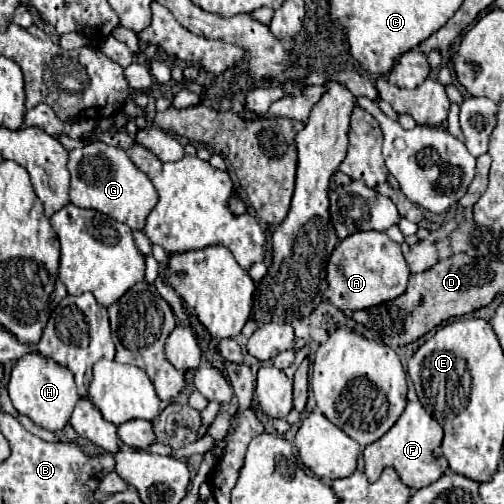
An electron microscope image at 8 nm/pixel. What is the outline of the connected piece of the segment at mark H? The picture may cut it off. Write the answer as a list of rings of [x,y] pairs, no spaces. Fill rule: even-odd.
[[[29,354],[13,366],[7,390],[15,410],[19,414],[27,414],[27,418],[31,418],[37,426],[49,432],[59,432],[69,424],[71,412],[79,400],[73,374],[57,362],[43,358],[39,354]]]

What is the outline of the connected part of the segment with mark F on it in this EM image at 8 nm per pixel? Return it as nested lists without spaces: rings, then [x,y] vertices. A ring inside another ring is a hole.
[[[407,402],[407,408],[403,410],[395,426],[377,442],[365,446],[363,460],[365,460],[367,480],[375,482],[381,476],[383,468],[395,468],[401,482],[411,490],[419,490],[433,484],[448,468],[447,461],[438,461],[433,456],[433,450],[441,444],[441,440],[443,440],[443,428],[437,424],[437,420],[429,416],[419,402]]]

